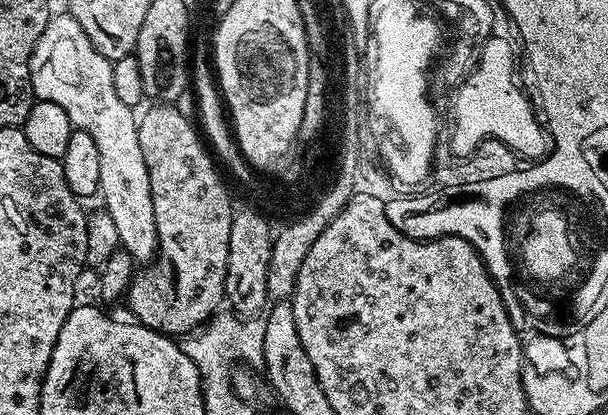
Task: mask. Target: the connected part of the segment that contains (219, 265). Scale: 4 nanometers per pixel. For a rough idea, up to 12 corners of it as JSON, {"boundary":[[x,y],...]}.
{"boundary":[[176,105],[140,115],[159,257],[140,325],[184,336],[225,302],[235,202]]}

